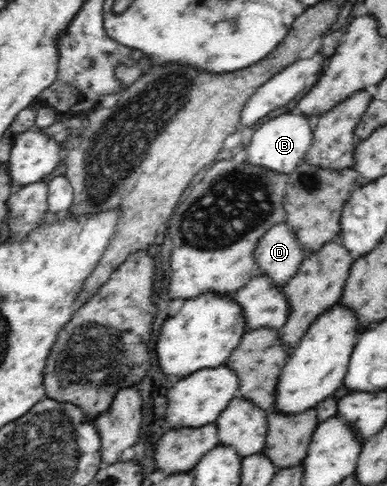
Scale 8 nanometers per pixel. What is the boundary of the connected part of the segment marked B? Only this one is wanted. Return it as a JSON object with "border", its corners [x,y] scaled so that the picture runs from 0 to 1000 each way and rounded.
{"border":[[[742,230],[729,239],[705,243],[659,265],[641,302],[636,325],[649,335],[682,342],[695,350],[713,350],[716,356],[752,360],[786,333],[786,321],[806,298],[811,247],[786,230]]]}

